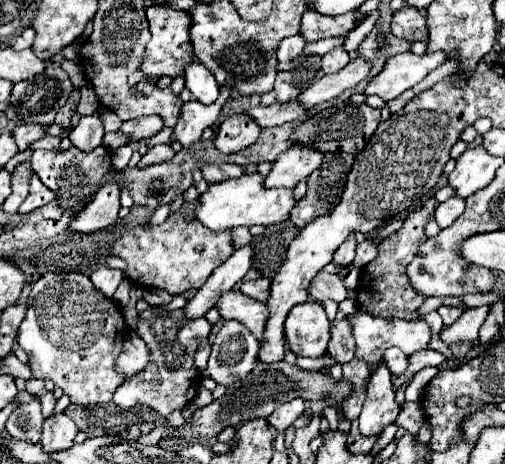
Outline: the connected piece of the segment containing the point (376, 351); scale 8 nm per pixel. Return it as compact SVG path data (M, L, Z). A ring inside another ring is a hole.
M357 311L353 315L353 337L357 341L357 351L355 357L365 359L369 365L377 365L385 353L387 347L397 345L403 349L403 353L413 355L415 351L427 349L431 343L431 327L423 319L383 319L383 317L373 317L365 311Z

